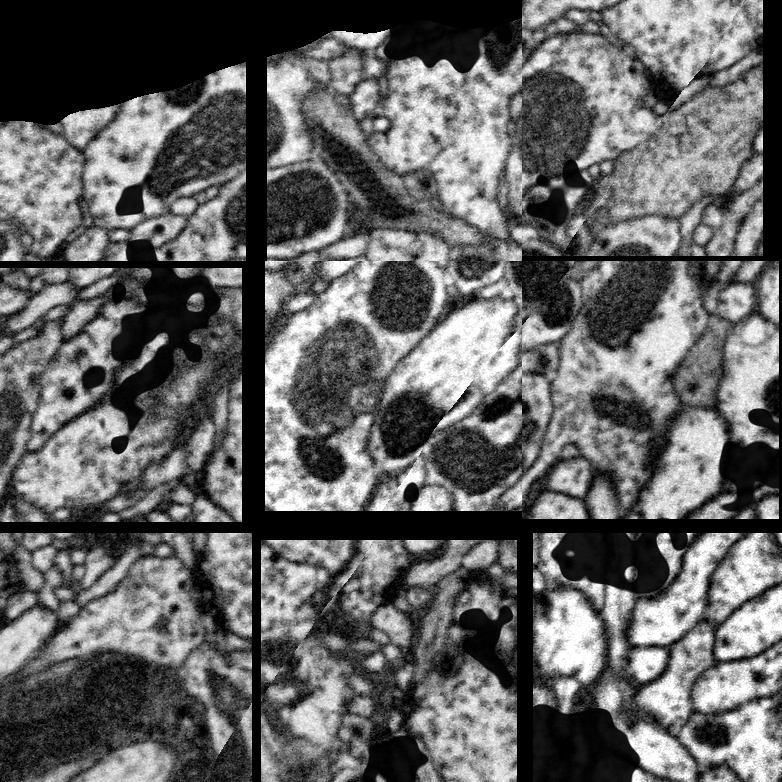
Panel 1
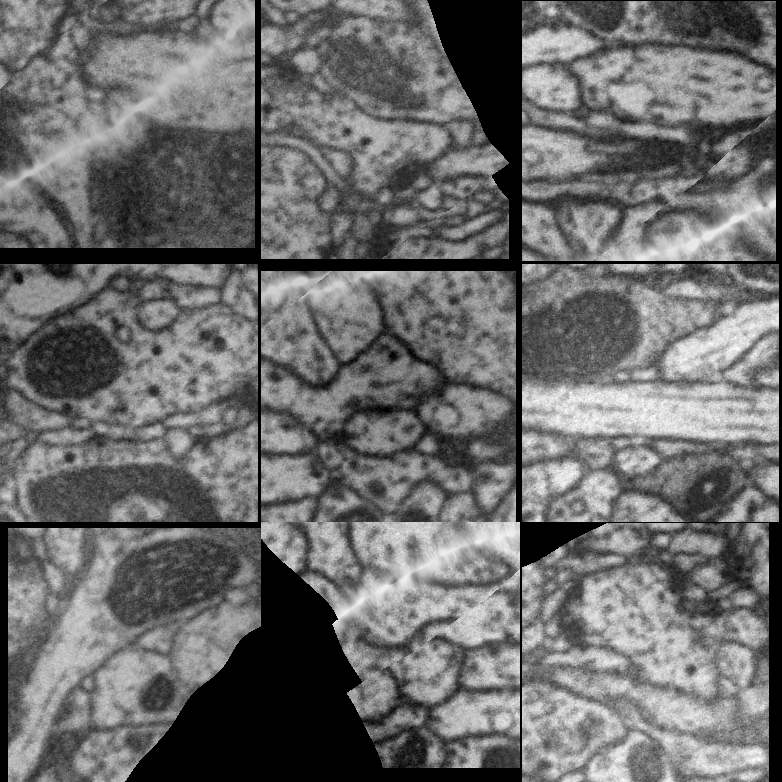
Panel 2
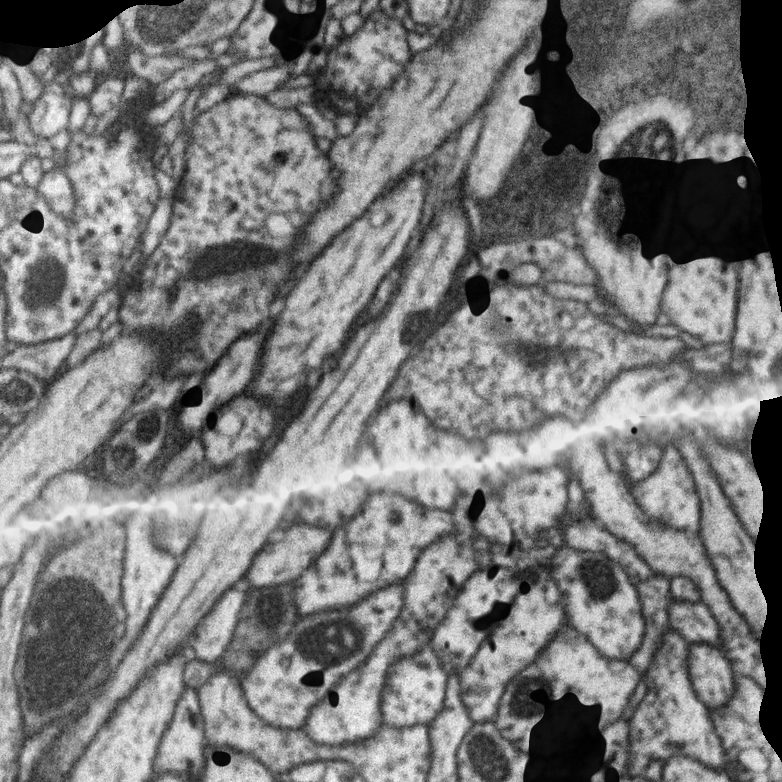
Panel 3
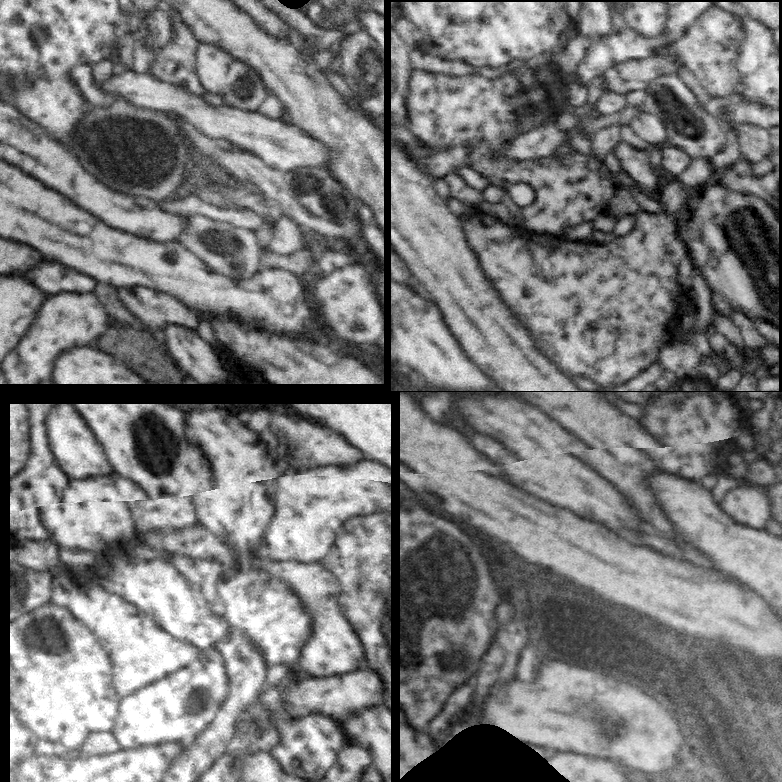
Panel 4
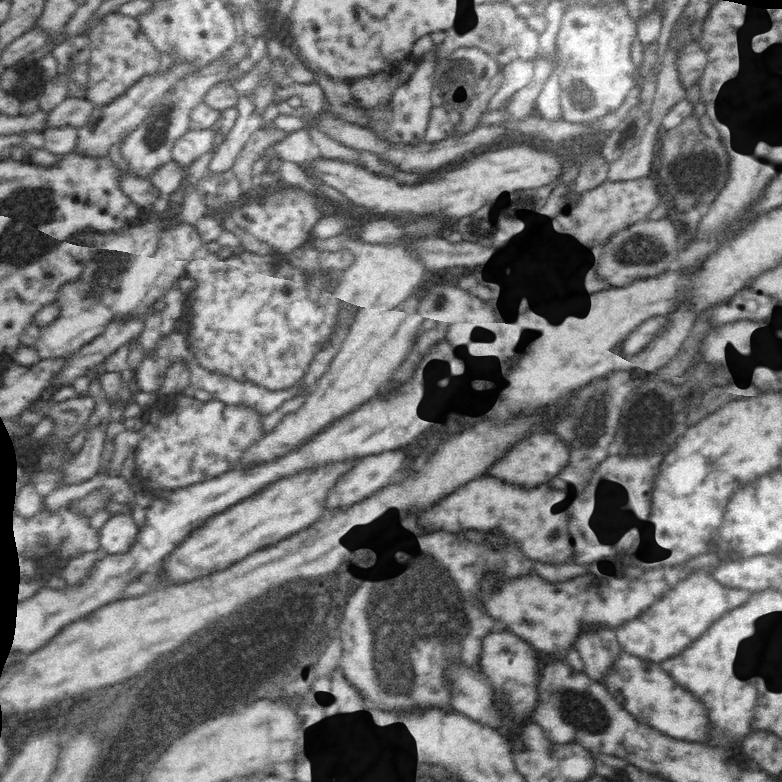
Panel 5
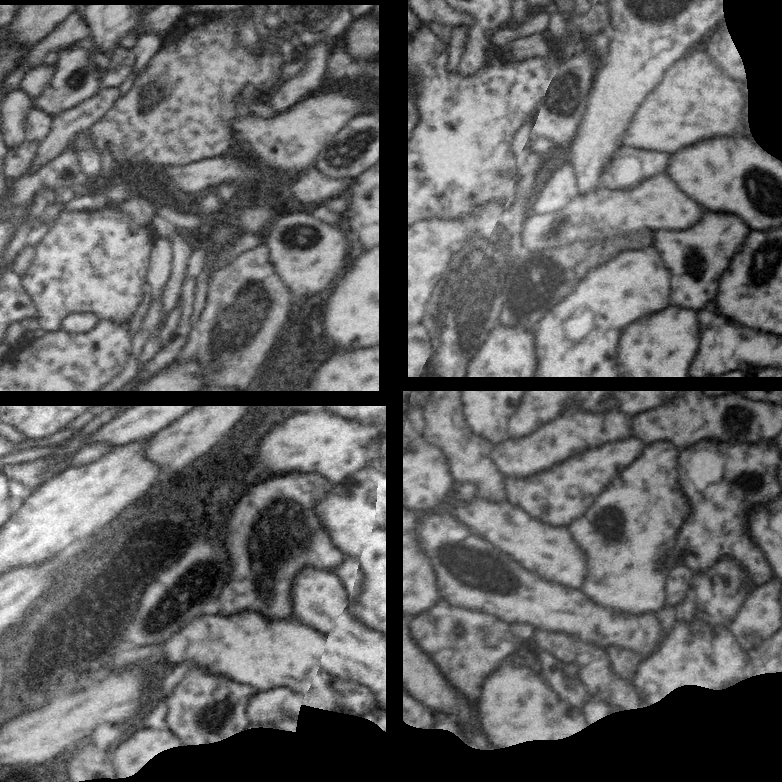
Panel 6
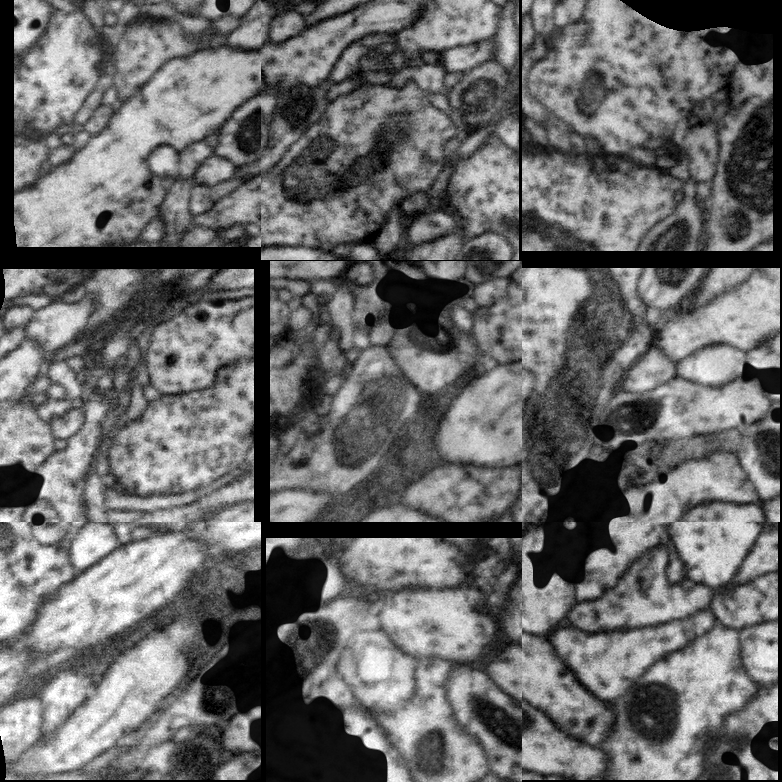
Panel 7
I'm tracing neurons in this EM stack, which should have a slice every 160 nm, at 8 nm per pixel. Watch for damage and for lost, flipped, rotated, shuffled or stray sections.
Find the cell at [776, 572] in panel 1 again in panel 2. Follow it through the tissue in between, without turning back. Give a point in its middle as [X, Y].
[502, 666]

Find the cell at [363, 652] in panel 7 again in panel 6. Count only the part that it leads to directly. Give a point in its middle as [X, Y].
[319, 599]

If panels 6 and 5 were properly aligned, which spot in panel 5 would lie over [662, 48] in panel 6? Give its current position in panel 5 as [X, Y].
[762, 199]

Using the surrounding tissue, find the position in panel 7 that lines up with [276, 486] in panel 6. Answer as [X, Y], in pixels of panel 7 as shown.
[378, 584]

